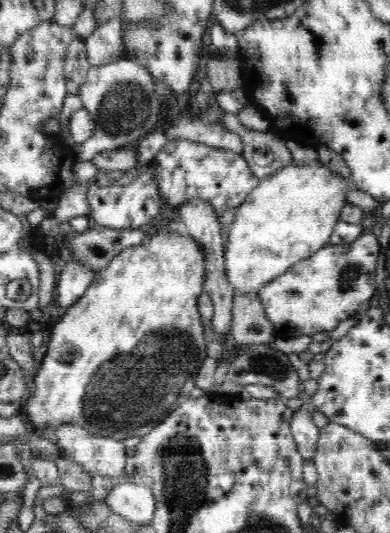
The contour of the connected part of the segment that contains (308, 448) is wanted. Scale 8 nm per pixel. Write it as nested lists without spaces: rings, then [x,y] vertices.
[[[303,396],[303,403],[299,410],[294,411],[290,419],[290,430],[294,437],[297,451],[303,459],[310,460],[317,451],[317,442],[321,428],[313,422],[315,406],[311,404],[311,398]]]

